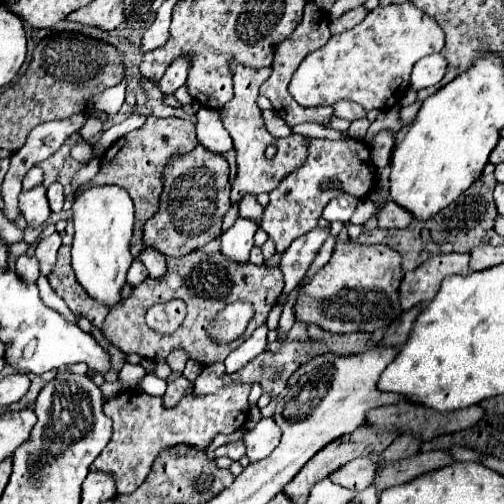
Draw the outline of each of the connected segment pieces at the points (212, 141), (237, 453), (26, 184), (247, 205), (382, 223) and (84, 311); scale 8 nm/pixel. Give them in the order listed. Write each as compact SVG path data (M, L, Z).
M208 106L196 112L196 138L214 154L232 150L232 138L222 122L218 122L218 114L218 110L212 110Z
M230 442L230 444L224 444L224 446L218 446L216 448L216 456L228 456L232 460L238 460L246 454L246 446L242 442Z
M34 166L34 168L24 176L22 188L24 188L24 190L30 190L30 188L34 188L34 186L38 186L38 184L42 184L42 170L40 170L38 166Z
M248 194L248 196L240 202L240 206L238 206L238 208L240 208L240 216L242 216L242 218L248 218L248 220L258 222L258 224L260 224L260 218L262 218L264 208L258 204L256 196Z
M386 202L378 212L378 228L406 228L412 222L412 216L396 206L396 202Z
M60 246L58 250L58 260L54 270L48 276L48 282L52 290L66 302L66 306L80 316L86 316L96 328L102 326L108 308L98 304L94 298L90 298L82 286L76 282L72 266L70 266L70 246Z

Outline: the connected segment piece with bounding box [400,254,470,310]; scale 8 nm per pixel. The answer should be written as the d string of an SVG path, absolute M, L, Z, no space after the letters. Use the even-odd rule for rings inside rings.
M442 254L442 256L432 256L416 270L406 272L400 286L402 308L412 310L418 304L430 302L436 296L440 282L446 276L450 274L466 276L470 272L468 260L470 260L468 254Z

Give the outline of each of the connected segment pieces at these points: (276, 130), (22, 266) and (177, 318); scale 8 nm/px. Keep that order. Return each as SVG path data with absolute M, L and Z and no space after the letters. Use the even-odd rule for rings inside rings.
M262 110L262 118L266 124L266 130L274 136L274 138L286 138L290 136L290 126L274 112L274 110Z
M28 254L20 256L20 258L14 262L14 270L18 272L18 276L20 276L24 282L36 282L36 278L40 276L36 256L28 256Z
M170 300L168 304L156 304L146 314L146 324L160 332L160 334L172 334L184 320L186 306L182 300Z

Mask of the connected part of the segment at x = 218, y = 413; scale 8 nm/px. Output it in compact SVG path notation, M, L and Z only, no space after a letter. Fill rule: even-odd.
M234 384L224 386L214 394L186 394L174 408L166 408L160 396L154 398L138 390L120 392L102 406L104 414L114 422L114 434L100 458L92 462L92 472L108 472L116 482L118 494L132 494L146 480L160 450L180 442L204 450L218 434L230 434L244 426L248 416L248 394L250 384Z

